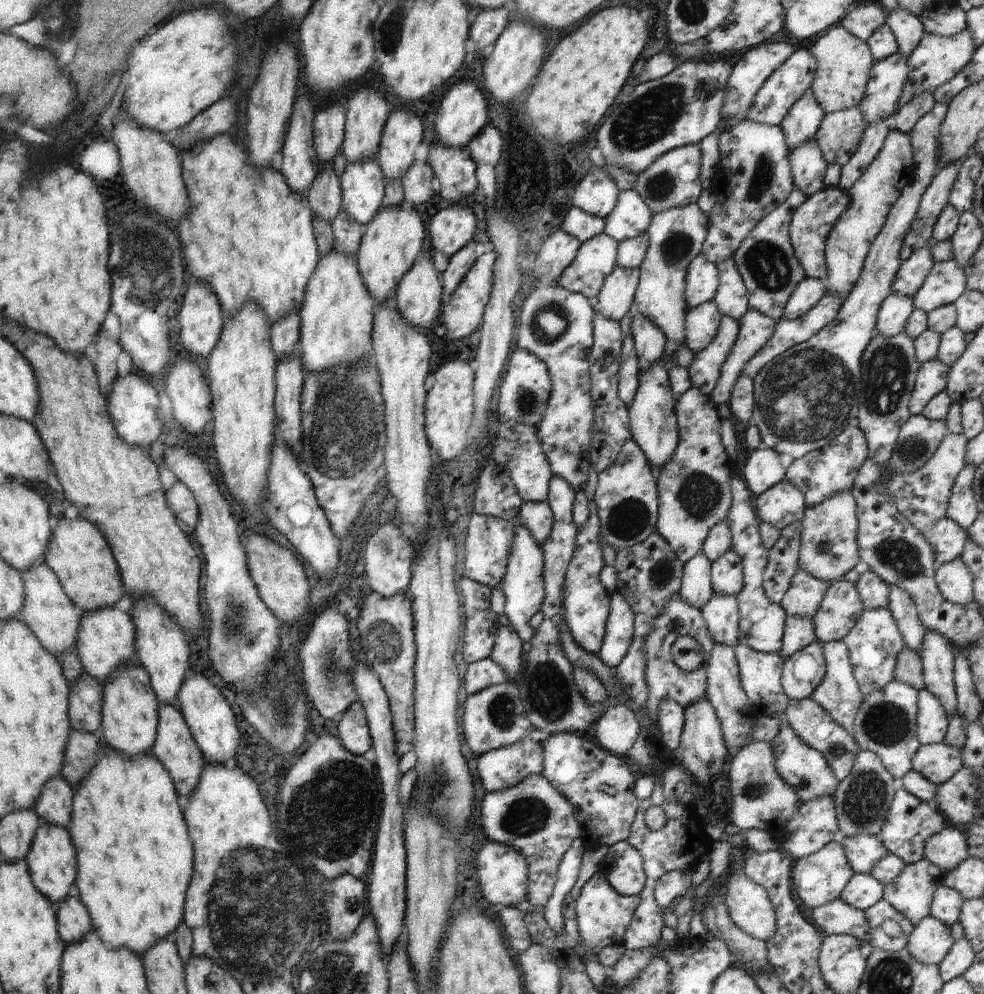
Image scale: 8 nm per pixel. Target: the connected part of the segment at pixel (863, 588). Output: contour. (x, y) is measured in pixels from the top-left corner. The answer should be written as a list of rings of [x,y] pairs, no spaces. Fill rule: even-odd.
[[[863,568],[860,569],[860,580],[856,587],[862,599],[865,610],[878,610],[878,608],[888,609],[888,596],[890,596],[890,586],[882,582],[874,572]]]

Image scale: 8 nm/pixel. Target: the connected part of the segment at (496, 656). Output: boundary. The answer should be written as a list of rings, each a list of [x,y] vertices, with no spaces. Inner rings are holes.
[[[501,626],[496,633],[495,645],[490,658],[504,668],[508,681],[514,679],[522,666],[522,643],[518,633],[510,627]]]

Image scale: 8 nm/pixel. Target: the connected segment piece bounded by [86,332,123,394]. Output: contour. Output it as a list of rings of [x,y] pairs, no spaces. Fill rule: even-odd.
[[[102,332],[98,340],[86,350],[86,358],[94,364],[94,370],[104,394],[110,394],[110,384],[116,380],[116,358],[122,351],[120,343],[108,338],[106,332]]]

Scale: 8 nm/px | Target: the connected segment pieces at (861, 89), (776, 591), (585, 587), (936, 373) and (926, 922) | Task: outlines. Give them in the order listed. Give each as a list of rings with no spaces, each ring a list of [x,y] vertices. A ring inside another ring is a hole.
[[[838,22],[827,28],[826,34],[818,38],[809,50],[816,58],[817,64],[811,89],[818,106],[824,110],[824,114],[856,108],[864,98],[866,85],[870,80],[870,70],[876,61],[868,44],[856,38],[854,34],[850,34],[848,29],[842,28]]]
[[[800,522],[786,526],[776,544],[767,551],[762,588],[773,603],[778,604],[784,598],[790,580],[798,570],[801,530]]]
[[[595,510],[590,514],[588,522],[582,528],[576,528],[576,548],[574,556],[568,565],[565,584],[566,594],[564,594],[564,618],[567,630],[573,640],[590,654],[598,655],[604,641],[607,618],[610,612],[611,594],[606,592],[606,588],[600,583],[600,572],[604,568],[604,558],[602,558],[602,544],[598,544],[600,524]]]
[[[937,358],[920,365],[909,400],[911,415],[920,415],[926,404],[932,400],[932,396],[945,390],[950,368],[951,366],[942,364]]]
[[[928,915],[908,937],[908,952],[922,964],[938,966],[955,943],[950,927]]]

